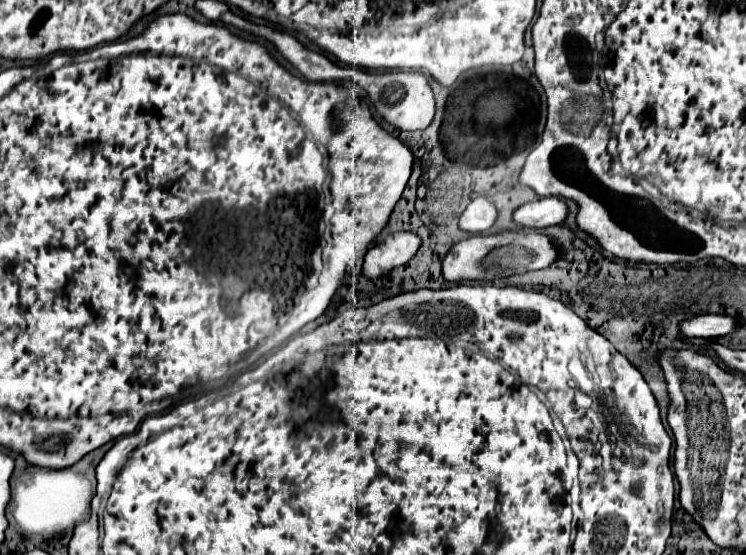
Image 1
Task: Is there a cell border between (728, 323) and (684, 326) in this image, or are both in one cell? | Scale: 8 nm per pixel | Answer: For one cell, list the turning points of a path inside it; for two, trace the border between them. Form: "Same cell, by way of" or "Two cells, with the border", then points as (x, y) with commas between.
Same cell, by way of (706, 326)

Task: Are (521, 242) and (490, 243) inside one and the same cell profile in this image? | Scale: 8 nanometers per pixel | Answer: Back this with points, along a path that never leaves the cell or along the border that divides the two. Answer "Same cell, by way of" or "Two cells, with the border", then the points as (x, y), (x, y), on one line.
Same cell, by way of (519, 240)

